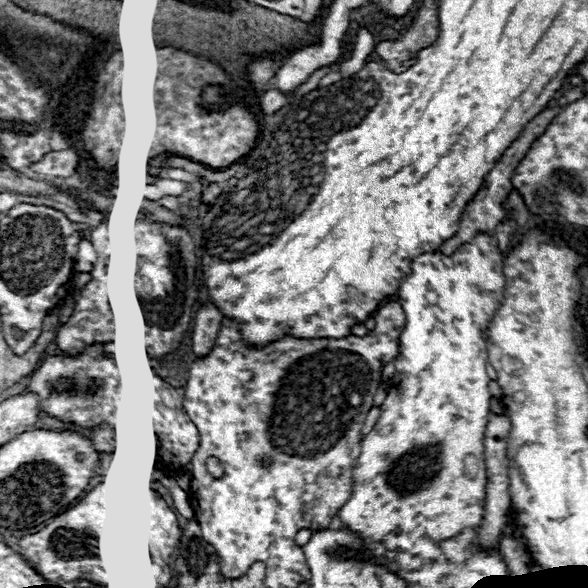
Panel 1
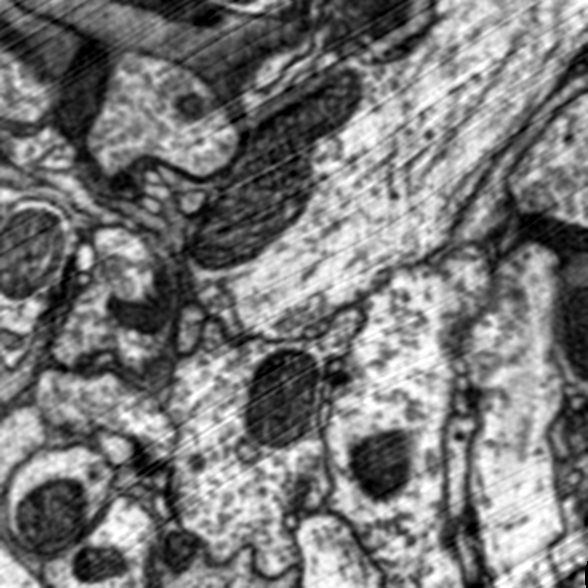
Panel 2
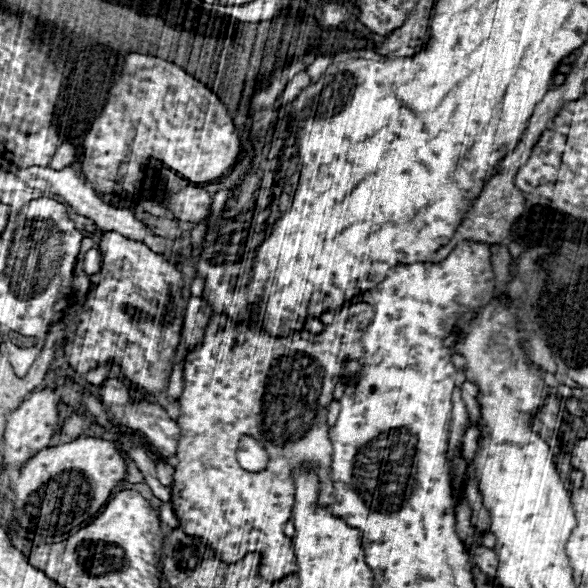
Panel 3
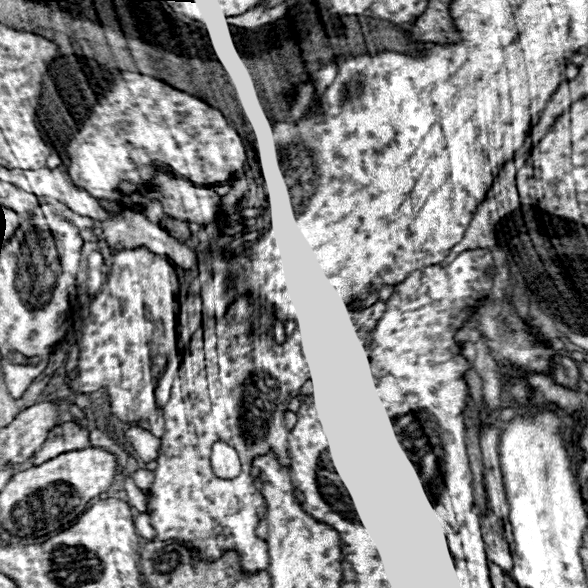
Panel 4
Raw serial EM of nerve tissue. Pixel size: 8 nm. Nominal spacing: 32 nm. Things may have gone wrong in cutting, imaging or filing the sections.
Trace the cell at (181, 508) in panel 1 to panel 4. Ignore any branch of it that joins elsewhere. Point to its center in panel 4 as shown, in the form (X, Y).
(143, 522)

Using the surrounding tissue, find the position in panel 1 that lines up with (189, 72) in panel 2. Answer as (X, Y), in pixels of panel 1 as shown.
(213, 62)

